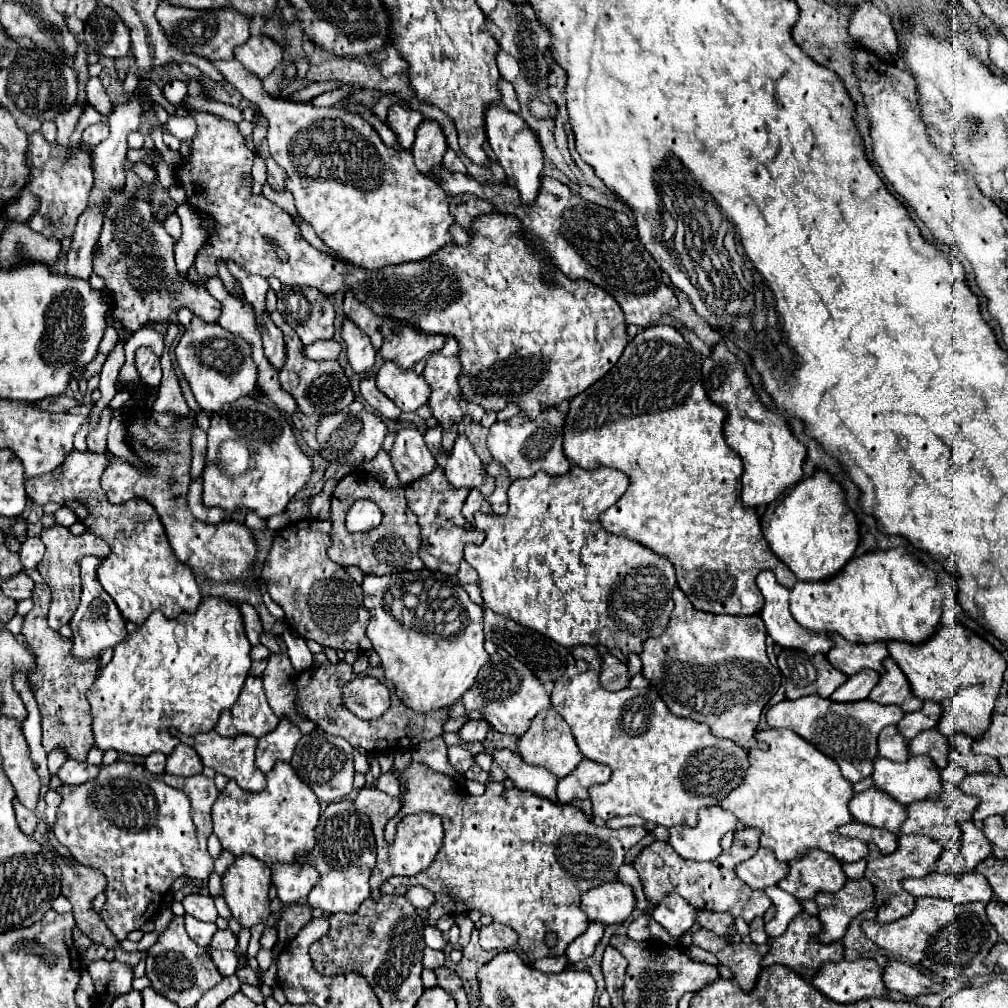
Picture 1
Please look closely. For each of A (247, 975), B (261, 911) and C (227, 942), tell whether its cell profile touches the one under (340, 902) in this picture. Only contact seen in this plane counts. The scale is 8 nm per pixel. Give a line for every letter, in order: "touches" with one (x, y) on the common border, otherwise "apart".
A: apart
B: apart
C: apart

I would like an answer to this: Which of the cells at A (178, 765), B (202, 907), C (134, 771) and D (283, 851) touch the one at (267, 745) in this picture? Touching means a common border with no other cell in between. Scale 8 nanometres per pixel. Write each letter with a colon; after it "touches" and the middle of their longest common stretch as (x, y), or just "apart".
A: apart
B: apart
C: apart
D: touches (274, 764)

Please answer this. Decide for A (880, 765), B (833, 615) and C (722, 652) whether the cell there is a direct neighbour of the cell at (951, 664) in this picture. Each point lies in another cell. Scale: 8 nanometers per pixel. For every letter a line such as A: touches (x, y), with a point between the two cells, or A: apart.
A: apart
B: touches (914, 644)
C: apart

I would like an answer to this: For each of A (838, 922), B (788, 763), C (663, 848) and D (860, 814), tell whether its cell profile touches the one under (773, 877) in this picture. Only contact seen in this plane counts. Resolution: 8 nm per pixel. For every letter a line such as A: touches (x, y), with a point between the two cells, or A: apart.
A: apart
B: touches (773, 854)
C: touches (743, 880)
D: apart

